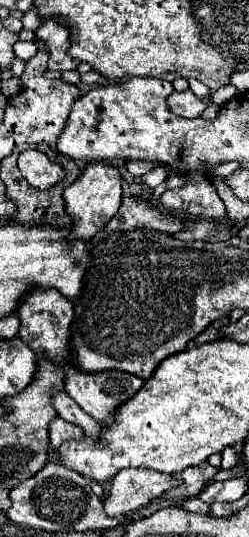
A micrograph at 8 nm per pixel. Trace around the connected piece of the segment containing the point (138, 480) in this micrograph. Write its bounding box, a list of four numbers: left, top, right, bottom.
[103,469,183,517]

